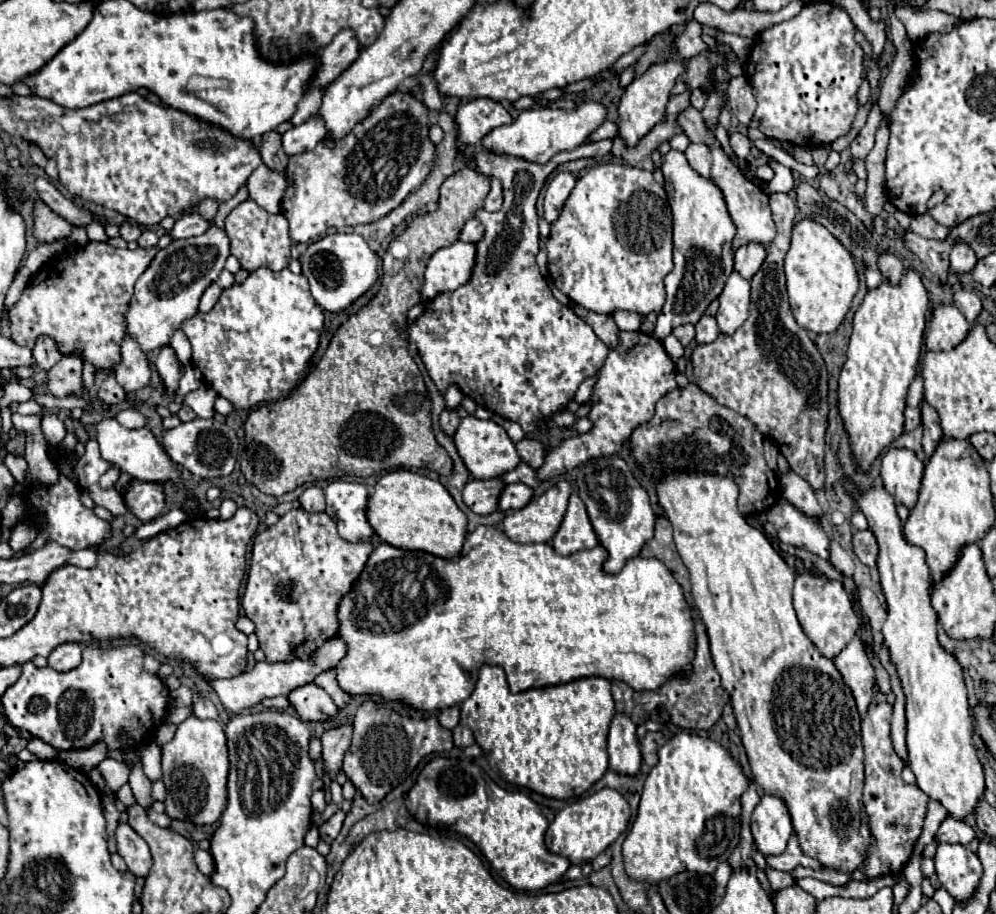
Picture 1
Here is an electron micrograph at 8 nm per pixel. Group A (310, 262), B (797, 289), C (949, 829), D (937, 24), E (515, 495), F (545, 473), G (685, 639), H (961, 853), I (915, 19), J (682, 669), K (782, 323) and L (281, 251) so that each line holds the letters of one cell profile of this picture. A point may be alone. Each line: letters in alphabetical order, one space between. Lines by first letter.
A
B
C
D I
E
F
G J
H
K
L

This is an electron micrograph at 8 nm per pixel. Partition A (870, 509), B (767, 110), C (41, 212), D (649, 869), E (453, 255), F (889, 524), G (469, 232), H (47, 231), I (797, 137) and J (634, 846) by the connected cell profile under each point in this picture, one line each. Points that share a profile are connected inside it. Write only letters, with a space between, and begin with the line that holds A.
A F
B I
C H
D J
E
G

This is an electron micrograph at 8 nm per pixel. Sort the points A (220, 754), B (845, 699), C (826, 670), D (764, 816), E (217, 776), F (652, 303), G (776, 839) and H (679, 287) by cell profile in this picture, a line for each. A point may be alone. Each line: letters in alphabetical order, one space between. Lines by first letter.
A E
B C
D G
F
H

